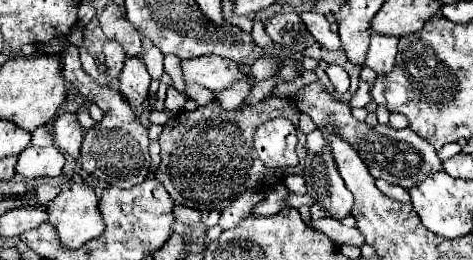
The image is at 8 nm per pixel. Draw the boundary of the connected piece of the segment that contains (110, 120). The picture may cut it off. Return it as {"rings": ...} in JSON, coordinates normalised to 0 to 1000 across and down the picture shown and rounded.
{"rings":[[[144,185],[135,200],[135,300],[190,392],[207,400],[220,423],[216,469],[207,469],[199,492],[190,492],[173,538],[173,577],[169,577],[169,638],[173,654],[203,685],[203,692],[224,692],[233,715],[245,723],[279,723],[309,692],[313,646],[317,646],[317,592],[313,592],[313,500],[300,485],[292,446],[279,431],[275,400],[258,385],[254,354],[233,338],[233,331],[211,331],[195,292],[186,292],[173,269],[165,185]]]}

